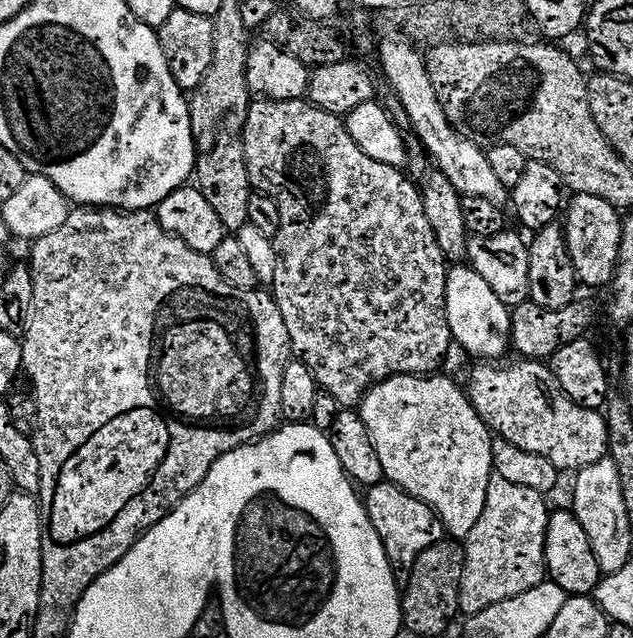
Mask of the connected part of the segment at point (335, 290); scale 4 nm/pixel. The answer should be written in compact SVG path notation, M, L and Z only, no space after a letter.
M304 99L285 102L257 100L247 114L241 143L246 155L250 183L255 186L261 185L258 186L260 193L279 201L280 230L271 240L276 254L275 280L271 293L275 298L274 307L283 318L287 332L290 334L292 355L304 363L318 385L328 395L339 398L345 390L361 398L368 394L373 386L395 375L436 373L443 358L450 348L453 348L453 339L445 310L449 271L447 259L439 248L438 242L434 240L434 230L430 226L430 221L427 220L420 199L409 196L408 190L396 181L396 174L399 174L396 167L379 164L372 167L371 171L354 168L346 148L331 142L331 140L345 140L346 136L347 132L340 117L326 113L310 101Z

